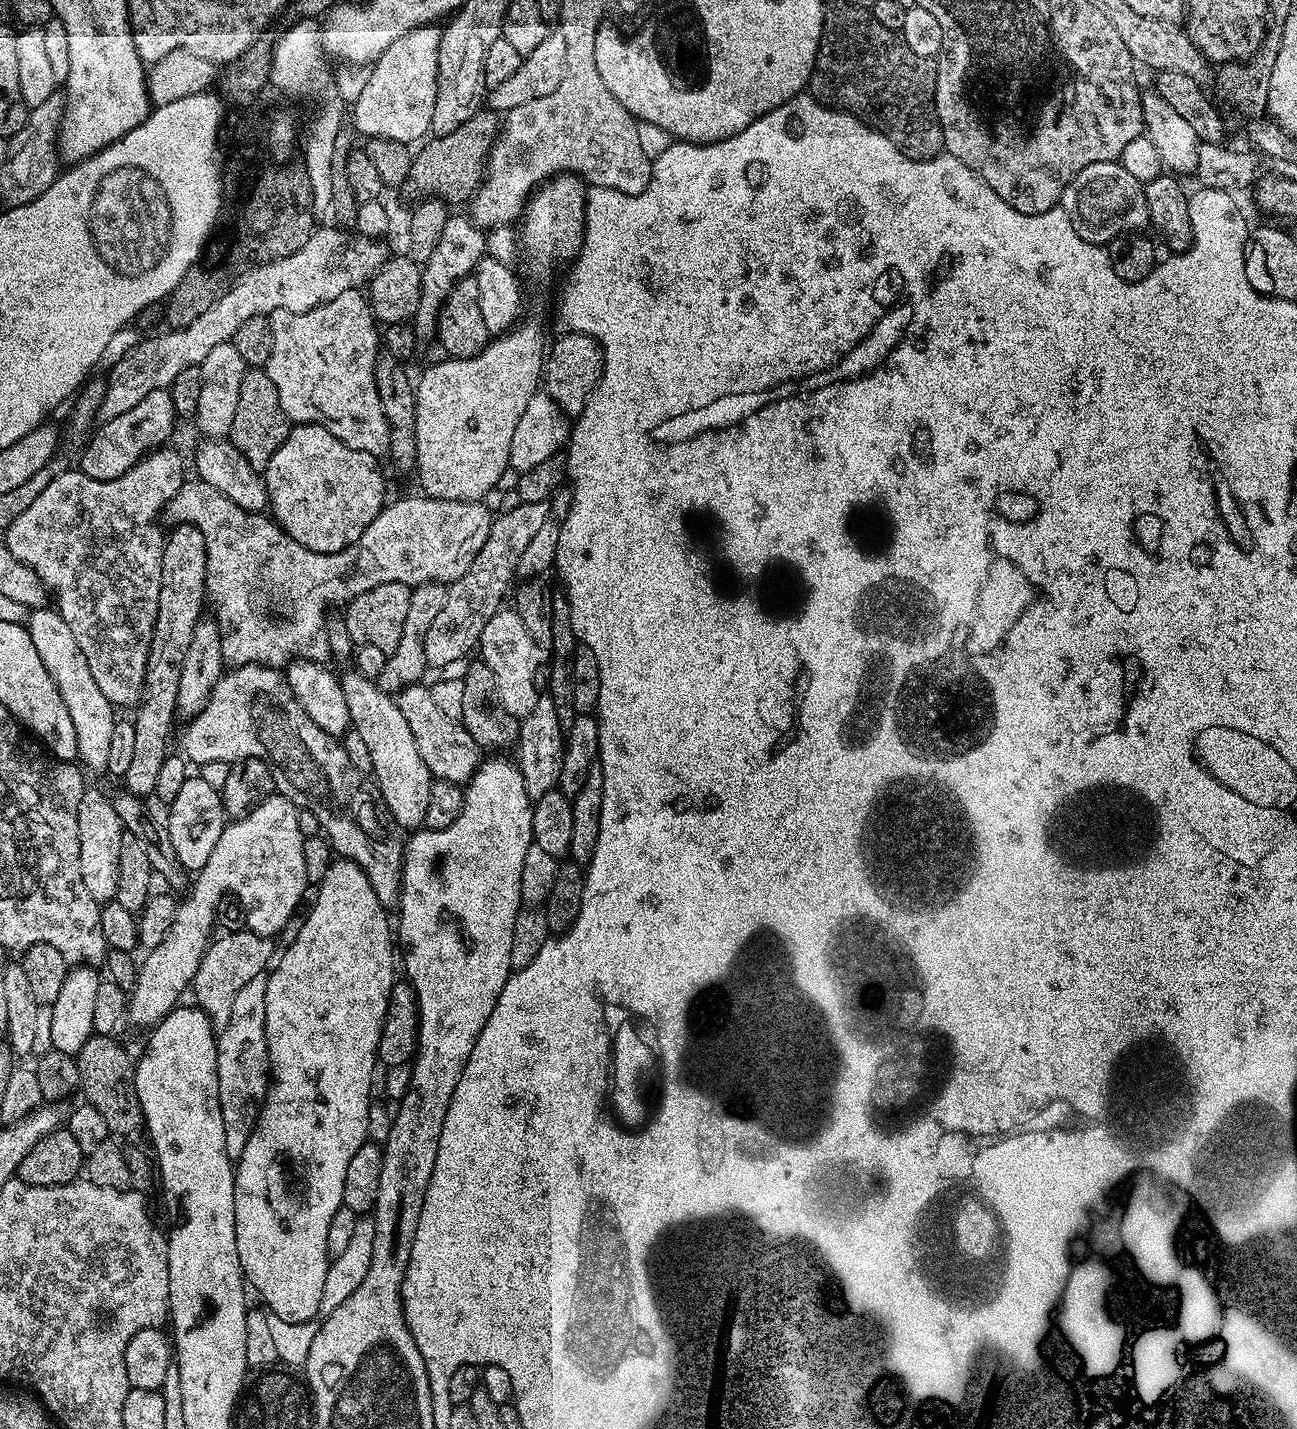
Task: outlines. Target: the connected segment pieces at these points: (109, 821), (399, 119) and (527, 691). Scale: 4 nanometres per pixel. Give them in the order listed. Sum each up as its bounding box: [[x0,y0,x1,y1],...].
[[76,786,124,902],[350,26,441,145],[478,610,546,718]]

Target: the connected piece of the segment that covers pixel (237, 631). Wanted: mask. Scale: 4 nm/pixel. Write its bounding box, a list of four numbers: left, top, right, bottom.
[162,478,494,667]

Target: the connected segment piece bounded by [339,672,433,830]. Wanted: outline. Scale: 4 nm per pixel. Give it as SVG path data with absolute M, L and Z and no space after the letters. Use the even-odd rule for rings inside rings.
M348 672L345 676L341 675L339 681L342 686L342 694L346 694L346 706L350 709L351 731L357 732L362 737L362 742L366 742L366 746L370 750L371 775L376 776L374 784L380 797L384 800L384 805L388 807L388 811L392 813L392 817L395 818L401 829L419 829L426 818L425 804L430 802L429 790L432 788L433 777L418 752L410 726L403 718L395 699L389 693L384 692L375 679L367 680L360 672Z

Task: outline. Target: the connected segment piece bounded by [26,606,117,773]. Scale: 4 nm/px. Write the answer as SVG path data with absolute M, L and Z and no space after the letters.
M55 607L35 609L29 615L26 627L35 649L41 655L43 665L62 694L62 702L66 702L66 710L70 710L70 718L74 718L79 763L85 769L93 768L94 771L103 773L108 767L110 738L114 735L117 721L117 717L112 716L114 705L108 701L106 694L102 694L102 690L98 690L98 682L94 682L94 677L90 674L90 665L86 663L86 654L82 654L82 646L78 646L70 626L66 626Z

